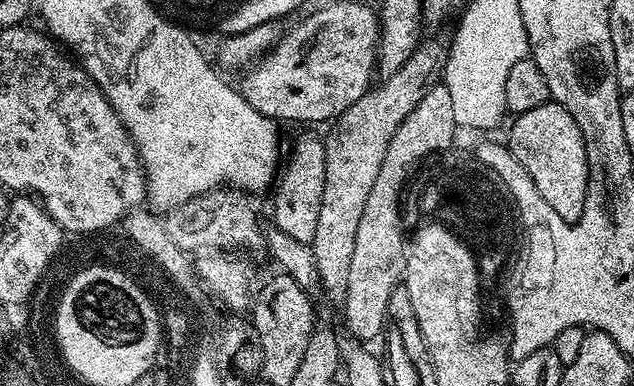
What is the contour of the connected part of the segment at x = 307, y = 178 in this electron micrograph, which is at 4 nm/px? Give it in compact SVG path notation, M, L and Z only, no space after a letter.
M302 135L294 143L290 156L285 156L284 166L277 176L272 188L274 195L274 220L273 226L280 229L280 233L288 233L292 241L297 243L313 244L316 237L316 224L320 217L320 201L324 197L324 157L326 156L326 144L321 138L314 135Z

